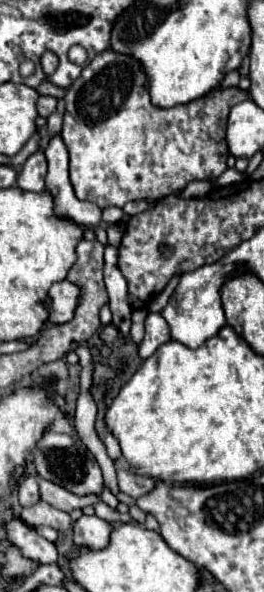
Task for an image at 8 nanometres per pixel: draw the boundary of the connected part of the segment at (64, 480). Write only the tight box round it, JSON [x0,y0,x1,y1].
[34,431,104,495]

